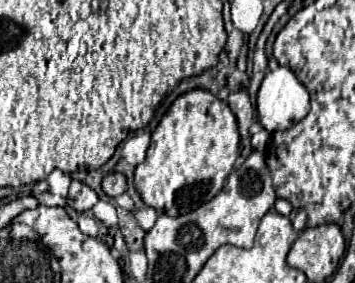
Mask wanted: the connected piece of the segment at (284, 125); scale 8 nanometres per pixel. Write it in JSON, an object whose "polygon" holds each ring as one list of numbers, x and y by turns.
{"polygon":[[278,67,264,77,258,91,258,119,266,131,290,129,308,111,308,91,288,67]]}

